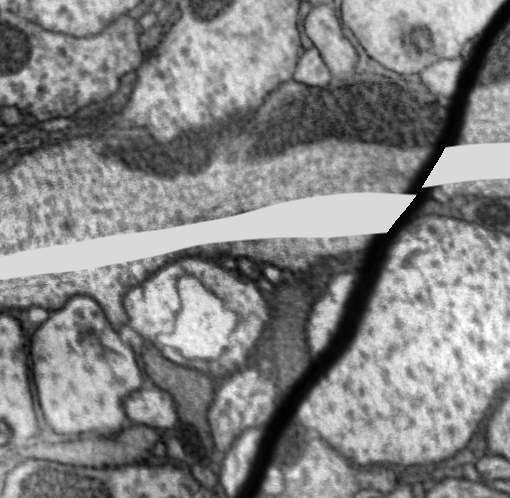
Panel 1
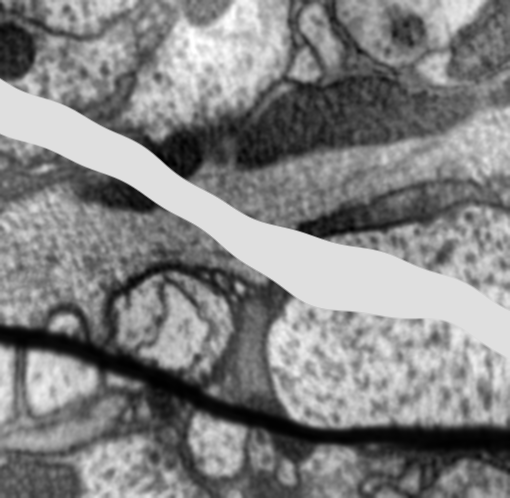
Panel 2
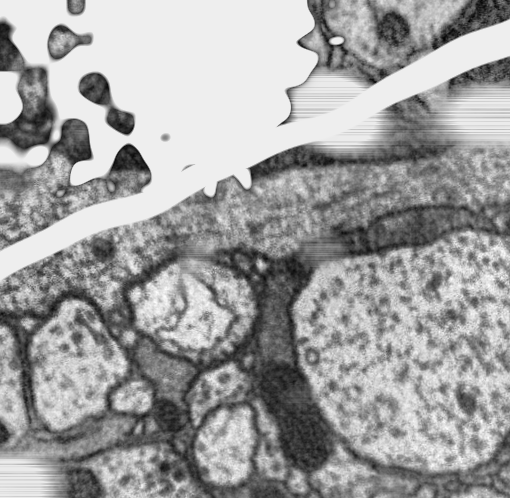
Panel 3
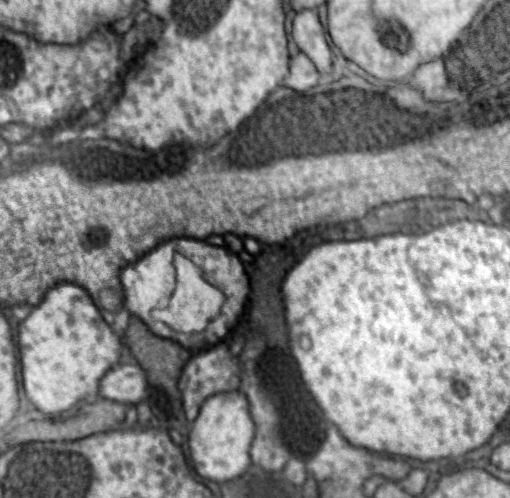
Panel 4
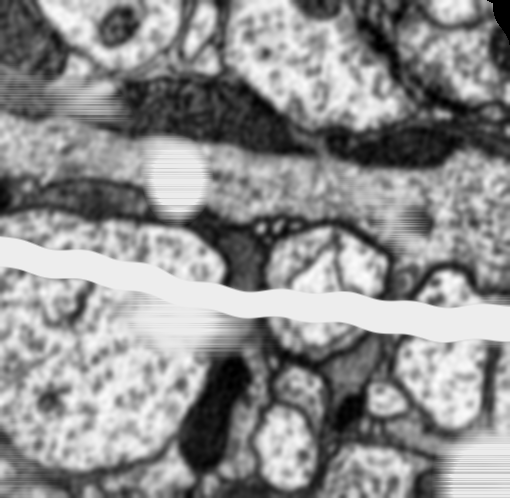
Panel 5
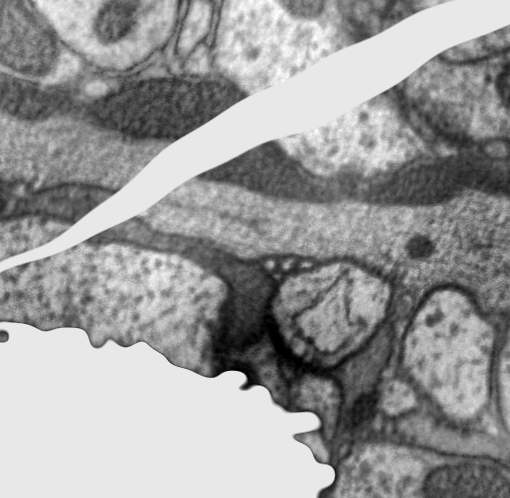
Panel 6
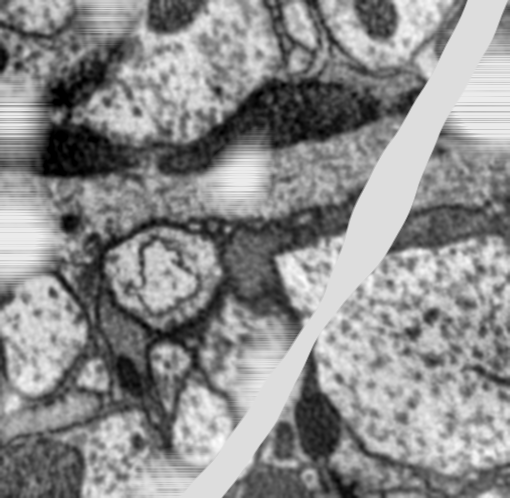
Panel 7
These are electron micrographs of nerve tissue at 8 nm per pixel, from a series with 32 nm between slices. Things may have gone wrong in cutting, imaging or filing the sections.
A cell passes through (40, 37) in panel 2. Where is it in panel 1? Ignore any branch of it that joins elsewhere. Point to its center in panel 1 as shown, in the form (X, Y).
(20, 67)

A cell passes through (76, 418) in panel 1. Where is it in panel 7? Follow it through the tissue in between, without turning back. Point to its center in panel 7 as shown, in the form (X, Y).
(43, 332)

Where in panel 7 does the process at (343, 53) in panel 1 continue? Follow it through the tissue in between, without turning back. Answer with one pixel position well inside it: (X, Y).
(297, 21)

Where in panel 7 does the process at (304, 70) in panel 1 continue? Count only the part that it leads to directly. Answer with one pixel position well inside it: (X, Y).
(299, 61)

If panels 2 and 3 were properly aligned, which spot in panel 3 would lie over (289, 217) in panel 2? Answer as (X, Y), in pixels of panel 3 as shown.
(291, 233)

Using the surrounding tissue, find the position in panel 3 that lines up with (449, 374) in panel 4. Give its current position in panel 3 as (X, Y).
(455, 387)

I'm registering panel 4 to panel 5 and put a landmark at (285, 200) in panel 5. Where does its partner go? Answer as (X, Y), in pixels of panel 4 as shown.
(227, 216)

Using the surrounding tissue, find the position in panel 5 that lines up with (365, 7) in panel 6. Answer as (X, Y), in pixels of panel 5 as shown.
(380, 10)

